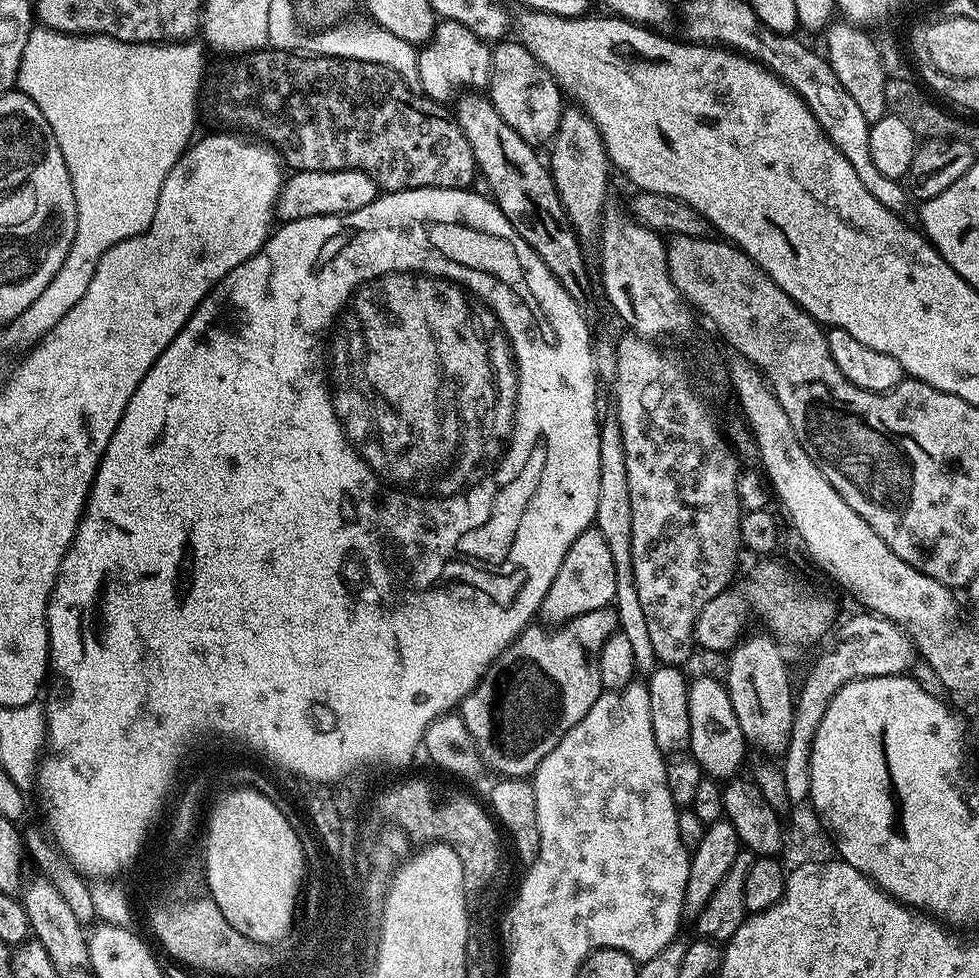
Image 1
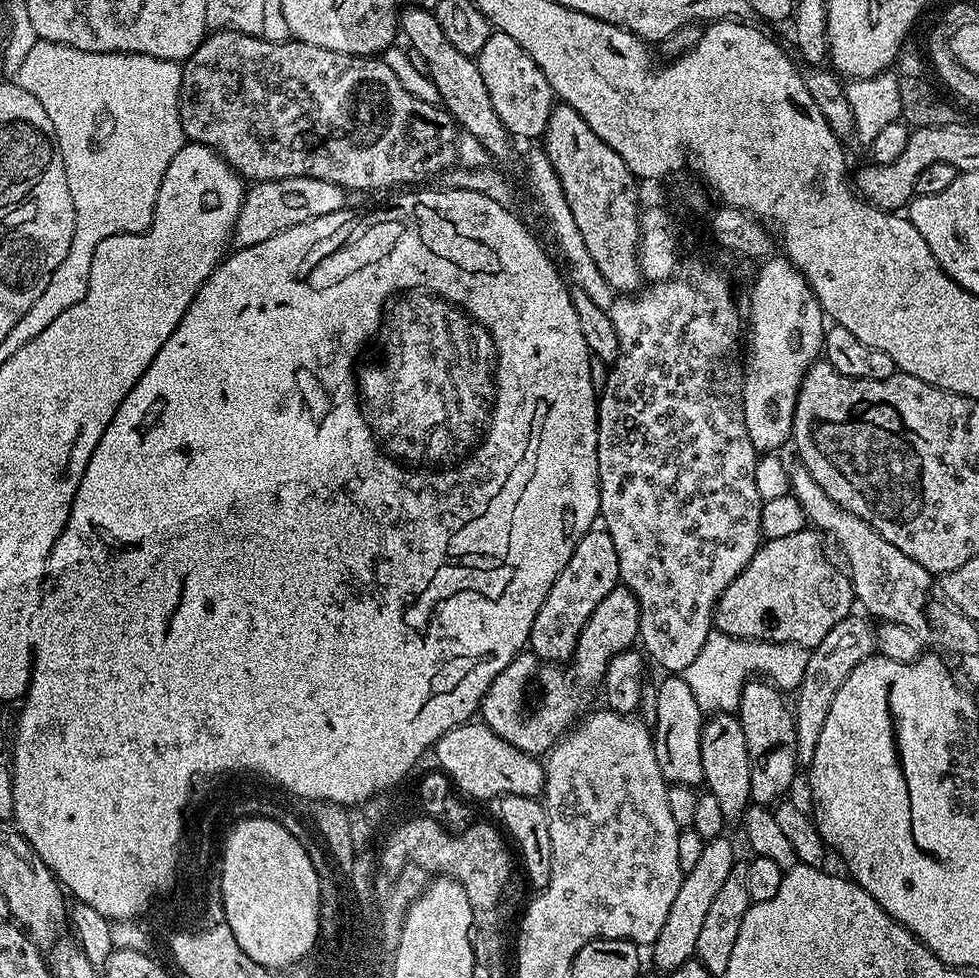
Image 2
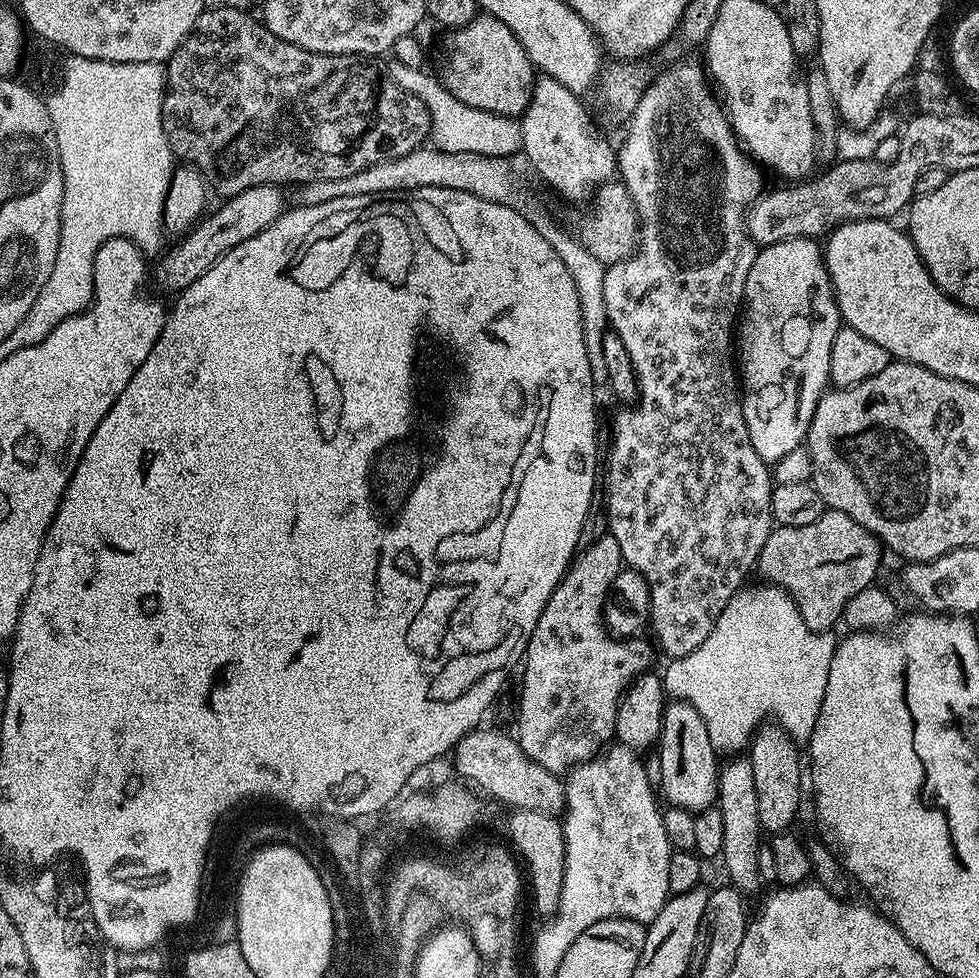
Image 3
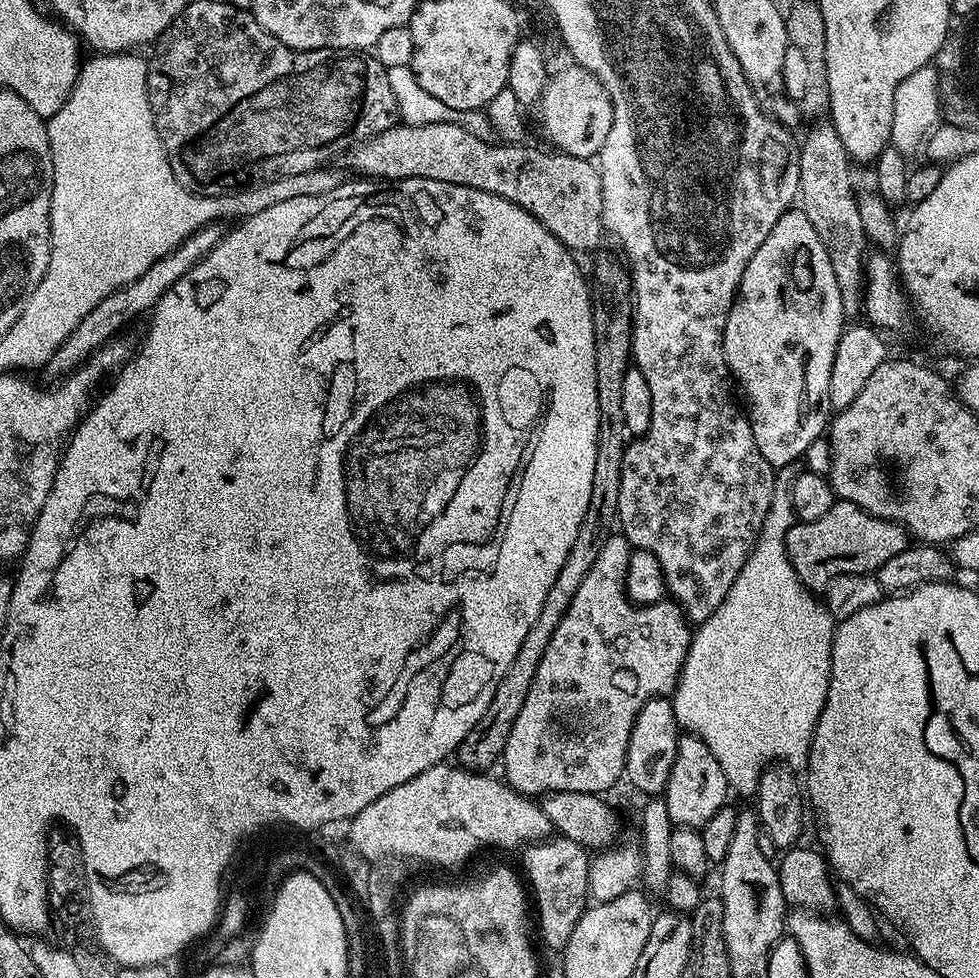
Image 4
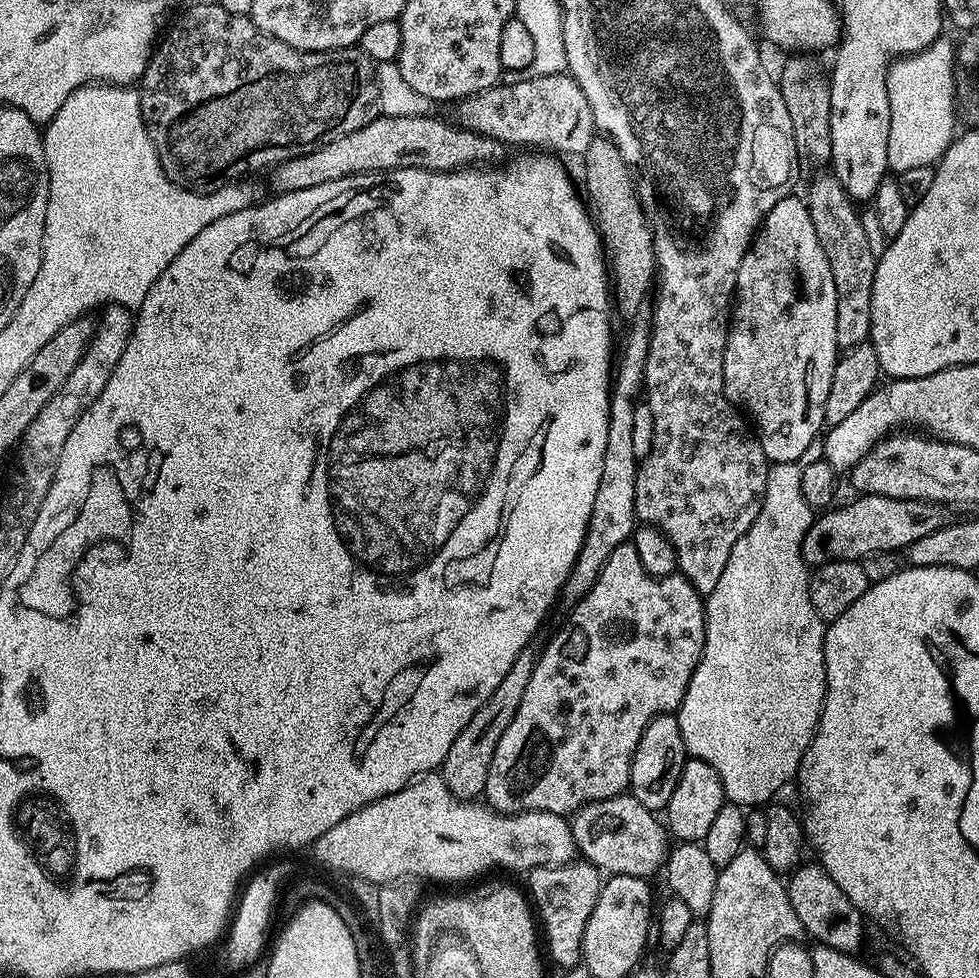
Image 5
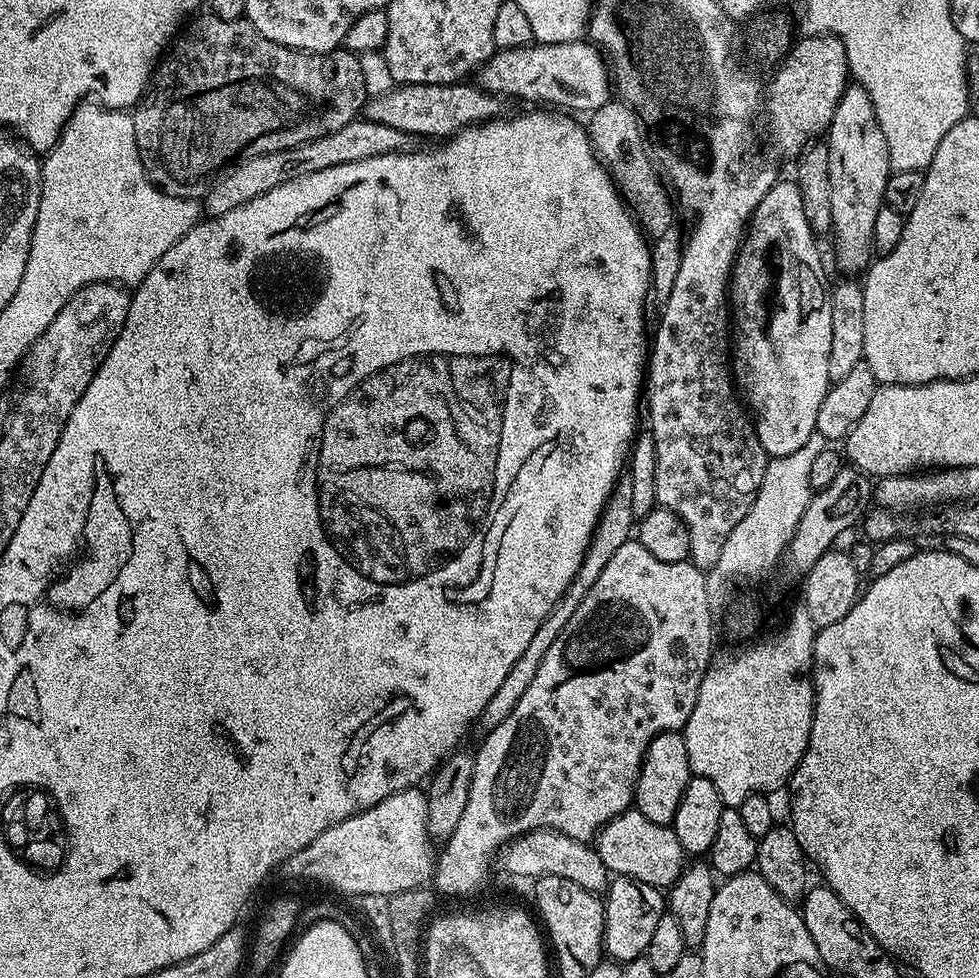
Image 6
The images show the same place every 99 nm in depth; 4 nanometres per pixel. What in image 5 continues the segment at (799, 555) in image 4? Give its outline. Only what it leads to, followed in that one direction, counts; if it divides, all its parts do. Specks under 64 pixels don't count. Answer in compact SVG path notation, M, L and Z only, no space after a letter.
M863 494L855 498L857 500L852 500L841 508L836 506L821 511L813 519L810 530L806 530L800 551L804 555L805 564L819 566L835 560L863 562L870 554L899 553L946 524L946 508L943 504L931 504L929 500L903 500Z

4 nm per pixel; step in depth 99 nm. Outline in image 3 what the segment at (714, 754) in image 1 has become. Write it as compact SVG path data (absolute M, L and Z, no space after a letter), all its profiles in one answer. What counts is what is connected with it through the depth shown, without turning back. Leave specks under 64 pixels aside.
M736 754L721 763L716 798L722 810L723 841L720 856L722 861L724 860L724 868L732 879L729 881L735 887L745 894L751 894L762 887L758 874L758 850L762 843L762 829L758 818L758 790L754 790L751 759Z

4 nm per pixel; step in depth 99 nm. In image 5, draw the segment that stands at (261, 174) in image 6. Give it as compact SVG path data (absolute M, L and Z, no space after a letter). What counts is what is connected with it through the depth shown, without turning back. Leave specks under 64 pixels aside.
M377 115L366 126L358 130L350 130L350 134L342 134L342 138L334 138L334 142L326 142L326 146L318 146L310 150L310 154L302 154L276 165L271 169L272 192L293 192L294 190L310 190L310 186L322 186L322 182L338 182L338 178L357 176L367 172L393 172L399 168L421 168L431 172L454 172L473 166L488 166L493 162L505 159L505 145L500 141L471 132L469 128L460 127L459 123L447 124L444 120L435 120L435 115L411 116L410 118L390 118Z

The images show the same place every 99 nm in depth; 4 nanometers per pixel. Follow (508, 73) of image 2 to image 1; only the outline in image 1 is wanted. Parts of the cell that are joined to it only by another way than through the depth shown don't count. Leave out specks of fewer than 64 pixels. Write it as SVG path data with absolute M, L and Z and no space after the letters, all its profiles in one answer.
M500 42L492 48L490 99L494 110L502 114L510 126L527 144L547 145L560 125L560 115L566 104L556 80L519 42Z

